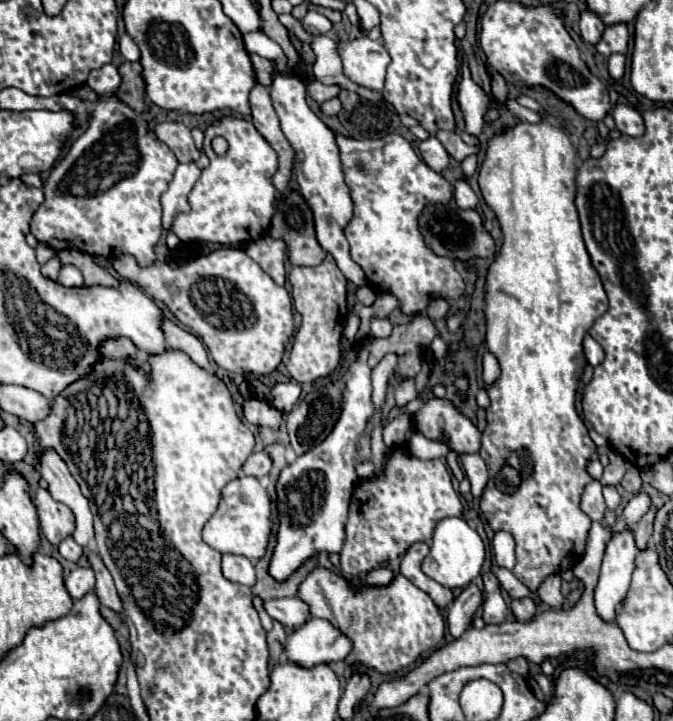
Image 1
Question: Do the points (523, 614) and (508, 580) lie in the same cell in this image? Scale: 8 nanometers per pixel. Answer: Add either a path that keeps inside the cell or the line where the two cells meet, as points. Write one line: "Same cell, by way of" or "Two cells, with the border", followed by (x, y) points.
Two cells, with the border (509, 599), (530, 597), (531, 599), (533, 599), (534, 602), (538, 603)

